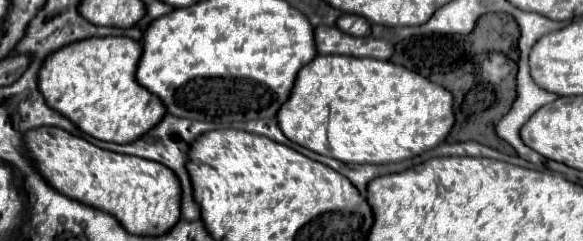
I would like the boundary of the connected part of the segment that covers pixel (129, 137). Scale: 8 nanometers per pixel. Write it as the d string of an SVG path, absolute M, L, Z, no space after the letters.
M126 36L86 38L68 44L46 56L48 60L38 70L38 90L48 106L74 122L84 134L104 142L128 144L166 114L160 100L136 82L140 54L142 44Z

